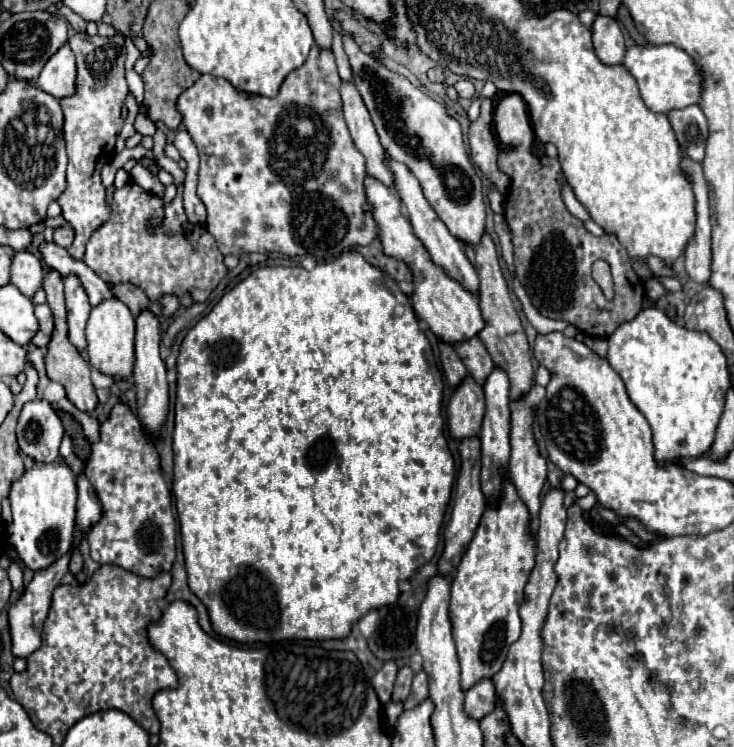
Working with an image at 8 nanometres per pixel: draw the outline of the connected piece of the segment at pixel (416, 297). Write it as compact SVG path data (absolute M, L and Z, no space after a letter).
M373 177L365 179L365 193L367 193L369 203L373 205L373 217L379 227L383 251L389 257L405 261L415 275L415 293L413 293L411 301L413 301L413 309L415 309L417 317L429 325L429 329L439 337L439 341L443 341L451 347L477 337L485 327L485 321L483 321L483 315L479 309L479 301L475 299L475 295L465 291L461 287L461 283L449 279L447 273L431 261L427 249L413 233L409 217L401 209L399 195Z

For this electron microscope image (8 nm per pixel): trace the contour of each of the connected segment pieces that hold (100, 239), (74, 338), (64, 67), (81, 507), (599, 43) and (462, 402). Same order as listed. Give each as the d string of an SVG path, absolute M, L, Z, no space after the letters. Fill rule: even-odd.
M127 183L123 189L115 191L111 217L91 235L83 261L109 285L127 281L141 287L149 301L157 301L163 295L175 295L181 299L185 293L191 293L195 303L203 303L227 275L223 255L217 249L213 235L205 229L197 243L191 245L185 233L165 233L161 199L137 183ZM149 225L153 225L153 229L149 229Z
M67 275L63 279L65 283L65 299L67 299L67 313L69 313L69 341L83 351L87 347L85 341L85 325L89 319L89 299L85 295L85 287L81 287L81 281L77 279L77 275Z
M65 43L43 67L37 87L41 87L45 93L53 95L55 99L63 99L75 93L75 77L77 77L77 67L75 67L75 57Z
M85 475L77 477L77 487L79 487L77 527L81 529L81 535L85 537L85 533L101 519L101 503L99 503L95 489L91 487L91 483Z
M597 17L593 23L593 49L605 65L621 65L625 55L623 33L615 19Z
M467 377L461 383L461 387L457 387L457 391L453 393L447 407L449 435L457 441L479 437L483 415L485 415L483 387L477 385L471 377Z

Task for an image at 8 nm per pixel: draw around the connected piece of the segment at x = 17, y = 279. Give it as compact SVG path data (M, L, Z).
M17 251L11 263L11 283L29 299L43 287L43 265L41 261L27 253L27 251Z

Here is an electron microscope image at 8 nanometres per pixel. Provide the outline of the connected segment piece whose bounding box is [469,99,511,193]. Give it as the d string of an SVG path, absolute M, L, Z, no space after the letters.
M483 99L481 101L481 115L469 127L471 159L485 173L489 183L497 185L501 189L501 193L507 193L511 179L503 171L499 171L499 167L497 167L499 147L491 135L491 119L493 119L493 103L491 103L491 99Z

